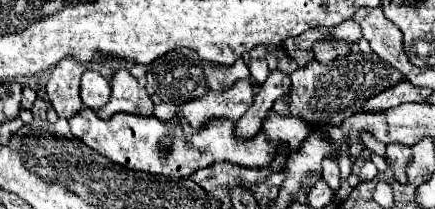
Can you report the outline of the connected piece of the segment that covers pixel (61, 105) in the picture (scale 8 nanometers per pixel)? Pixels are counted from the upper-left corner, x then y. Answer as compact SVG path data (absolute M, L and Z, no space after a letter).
M64 58L54 66L46 84L46 94L60 118L70 118L82 110L80 76L92 66L118 66L118 58L112 58L110 62L74 62L74 58Z

